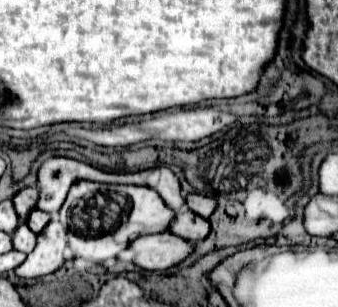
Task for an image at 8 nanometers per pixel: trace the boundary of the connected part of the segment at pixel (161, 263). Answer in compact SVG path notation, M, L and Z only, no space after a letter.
M172 233L136 237L128 249L134 253L134 265L140 269L168 269L190 255L192 245Z

